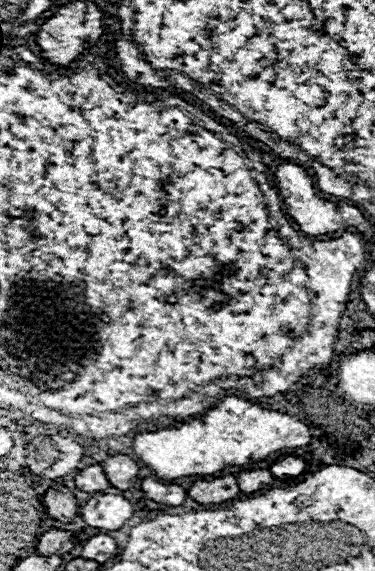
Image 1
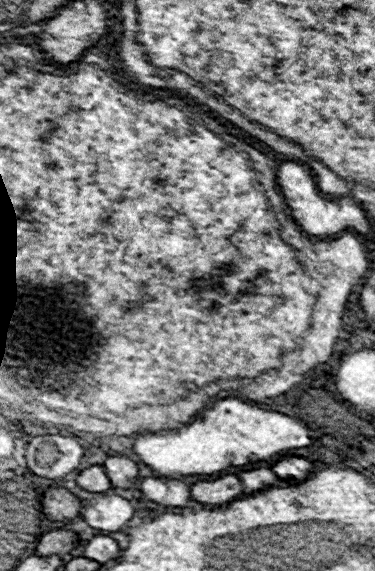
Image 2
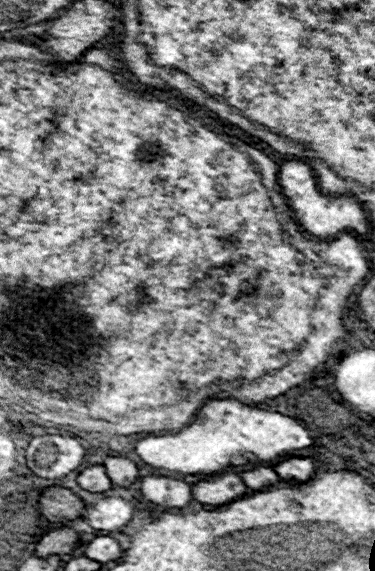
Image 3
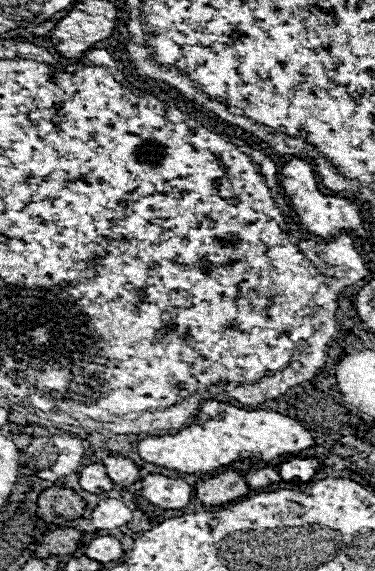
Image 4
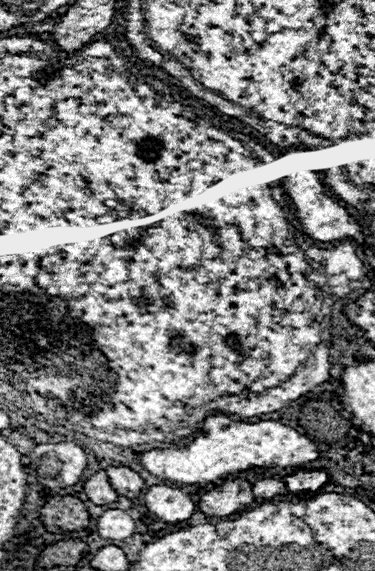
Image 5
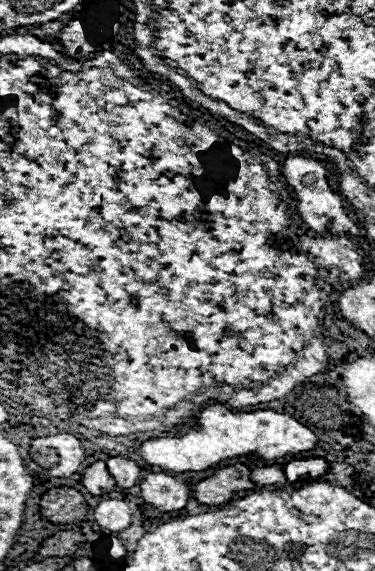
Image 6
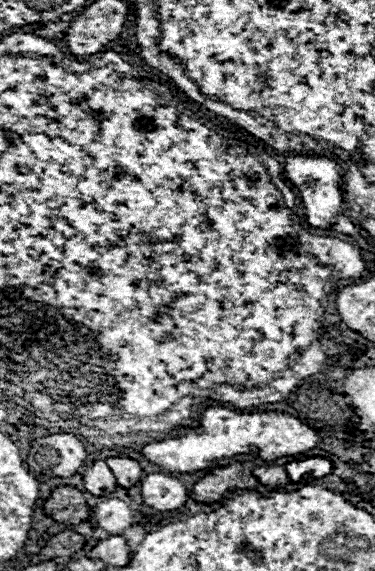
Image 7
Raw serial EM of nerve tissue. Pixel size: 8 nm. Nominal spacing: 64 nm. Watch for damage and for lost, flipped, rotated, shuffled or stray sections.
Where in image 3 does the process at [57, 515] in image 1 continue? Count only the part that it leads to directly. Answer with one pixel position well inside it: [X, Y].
[58, 505]

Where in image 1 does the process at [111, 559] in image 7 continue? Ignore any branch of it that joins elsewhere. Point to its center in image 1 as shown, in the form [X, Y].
[100, 548]

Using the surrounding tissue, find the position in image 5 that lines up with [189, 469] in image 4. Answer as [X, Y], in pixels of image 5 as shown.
[193, 481]

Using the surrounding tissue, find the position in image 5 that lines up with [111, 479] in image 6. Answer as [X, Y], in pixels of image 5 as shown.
[114, 490]

